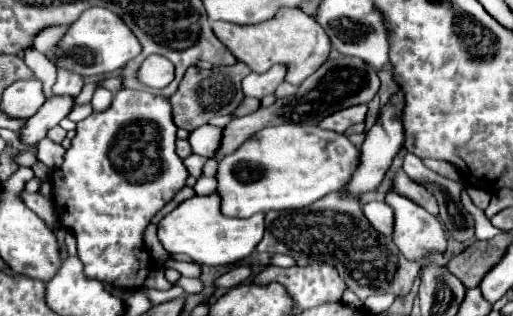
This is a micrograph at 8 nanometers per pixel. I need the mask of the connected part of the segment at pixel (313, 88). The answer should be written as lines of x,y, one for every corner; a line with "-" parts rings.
340,56
340,58
328,58
310,78
306,78
298,92
294,96
288,98
280,98
276,100
272,106
268,108
258,108
256,112
244,116
244,118
232,118
232,122
224,128
224,140
220,144
220,152
216,154
216,160
222,160
224,156
232,154
236,148
240,148
250,136
254,136
256,132
260,132
266,126
278,126
278,124
318,124
322,118
356,106
356,104
368,104
376,92
380,88
380,78
376,74
376,70
368,64
364,64
364,60
356,60
350,56

